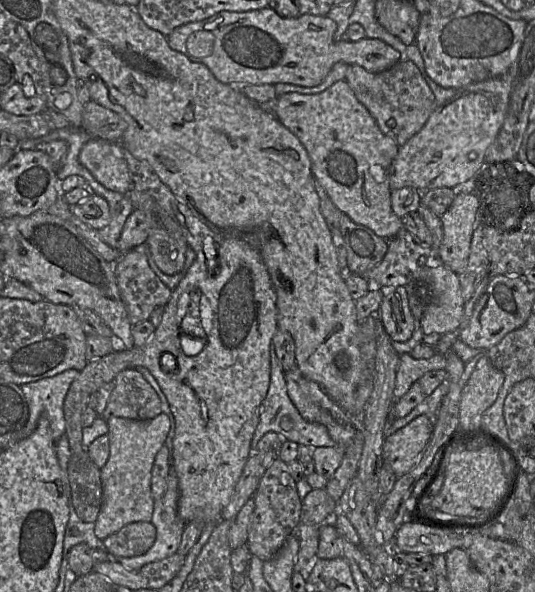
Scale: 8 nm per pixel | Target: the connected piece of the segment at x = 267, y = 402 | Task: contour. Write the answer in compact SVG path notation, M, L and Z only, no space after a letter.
M273 341L270 344L270 383L265 399L260 407L259 423L251 441L251 449L256 450L259 440L267 432L276 432L285 439L293 441L298 445L306 445L310 448L334 447L336 443L328 434L327 428L320 423L306 421L298 412L287 393L287 385L283 371L275 351Z

